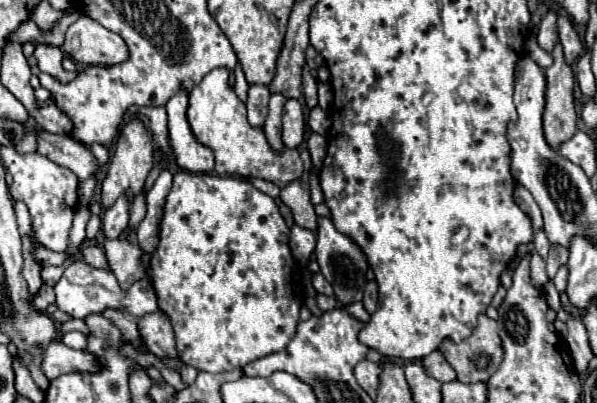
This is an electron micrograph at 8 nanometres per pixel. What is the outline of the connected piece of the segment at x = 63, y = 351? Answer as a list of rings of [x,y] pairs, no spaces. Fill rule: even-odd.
[[[54,339],[46,351],[44,359],[40,365],[40,371],[52,381],[64,373],[74,373],[74,371],[96,371],[96,357],[92,353],[76,351],[60,343],[60,339]]]

